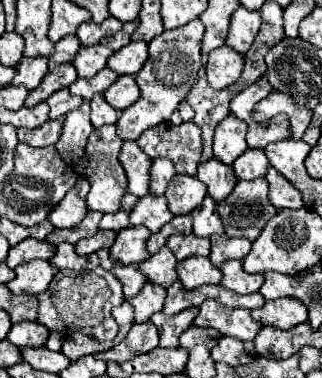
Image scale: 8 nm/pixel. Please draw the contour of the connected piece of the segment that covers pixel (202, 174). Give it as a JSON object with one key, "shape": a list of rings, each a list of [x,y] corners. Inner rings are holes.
{"shape":[[[216,158],[200,164],[196,178],[206,184],[208,194],[214,198],[214,202],[226,200],[226,196],[234,190],[236,182],[238,182],[234,170]]]}

